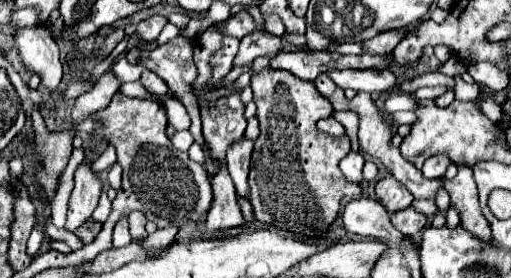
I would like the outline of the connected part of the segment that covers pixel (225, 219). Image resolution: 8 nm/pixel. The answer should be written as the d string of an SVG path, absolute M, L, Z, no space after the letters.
M222 165L220 171L214 173L210 183L212 183L212 189L214 189L214 201L212 201L212 207L206 215L206 227L210 231L218 231L218 229L242 225L244 217L242 217L242 211L236 203L234 183L228 175L226 165Z

